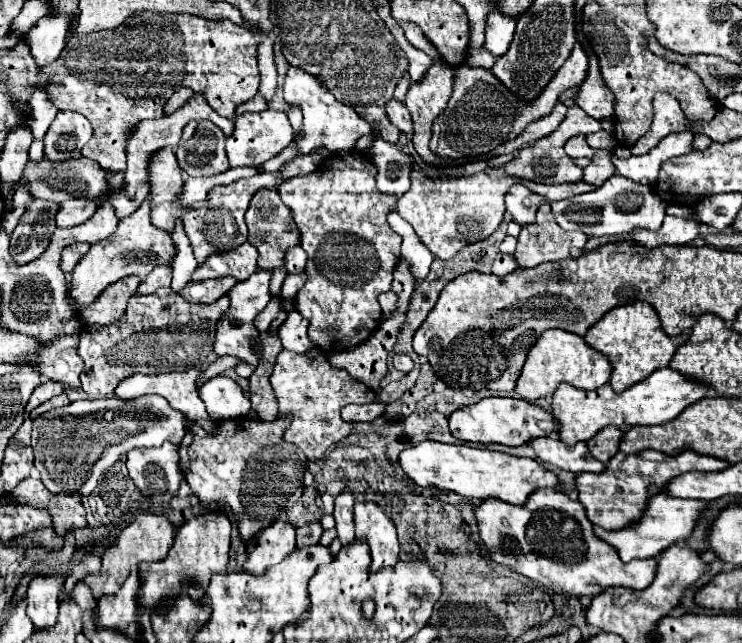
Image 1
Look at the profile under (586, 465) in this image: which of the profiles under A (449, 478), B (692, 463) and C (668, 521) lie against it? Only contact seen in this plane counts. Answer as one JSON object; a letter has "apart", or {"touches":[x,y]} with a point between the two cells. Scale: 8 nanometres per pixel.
{"A":{"touches":[543,463]},"B":{"touches":[593,472]},"C":"apart"}

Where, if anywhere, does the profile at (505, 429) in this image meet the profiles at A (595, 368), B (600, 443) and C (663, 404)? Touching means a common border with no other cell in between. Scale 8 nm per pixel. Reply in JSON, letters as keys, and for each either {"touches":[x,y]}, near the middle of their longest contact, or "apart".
{"A":{"touches":[523,399]},"B":"apart","C":{"touches":[556,421]}}

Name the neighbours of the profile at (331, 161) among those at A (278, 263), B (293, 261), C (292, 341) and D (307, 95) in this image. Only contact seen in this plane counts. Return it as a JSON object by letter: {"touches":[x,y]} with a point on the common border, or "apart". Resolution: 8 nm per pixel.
{"A":{"touches":[291,215]},"B":{"touches":[306,255]},"C":{"touches":[308,326]},"D":{"touches":[342,149]}}

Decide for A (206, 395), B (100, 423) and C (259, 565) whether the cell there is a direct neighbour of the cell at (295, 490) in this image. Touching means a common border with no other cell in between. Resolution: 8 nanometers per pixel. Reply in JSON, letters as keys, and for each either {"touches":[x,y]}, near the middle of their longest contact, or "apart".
{"A":{"touches":[231,419]},"B":{"touches":[184,434]},"C":{"touches":[266,527]}}

